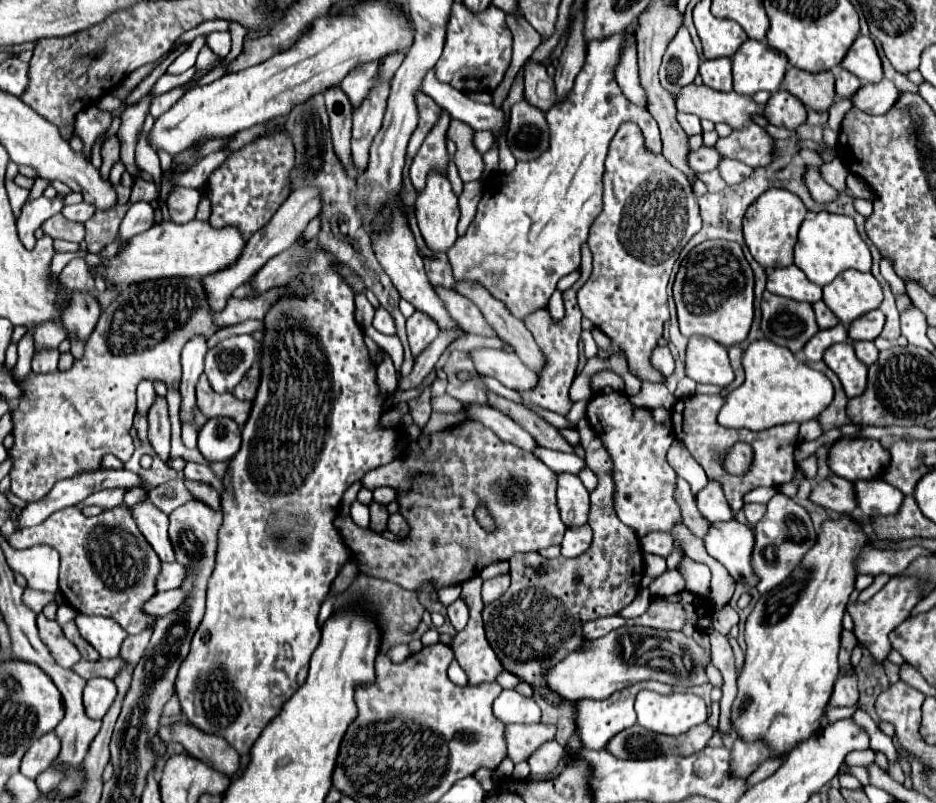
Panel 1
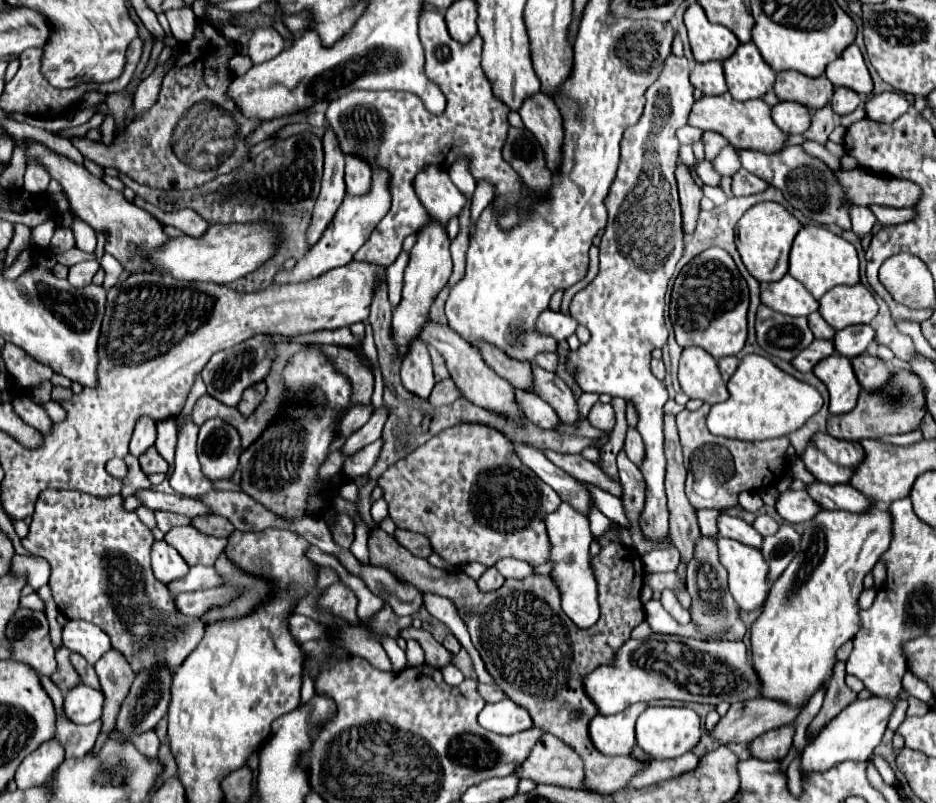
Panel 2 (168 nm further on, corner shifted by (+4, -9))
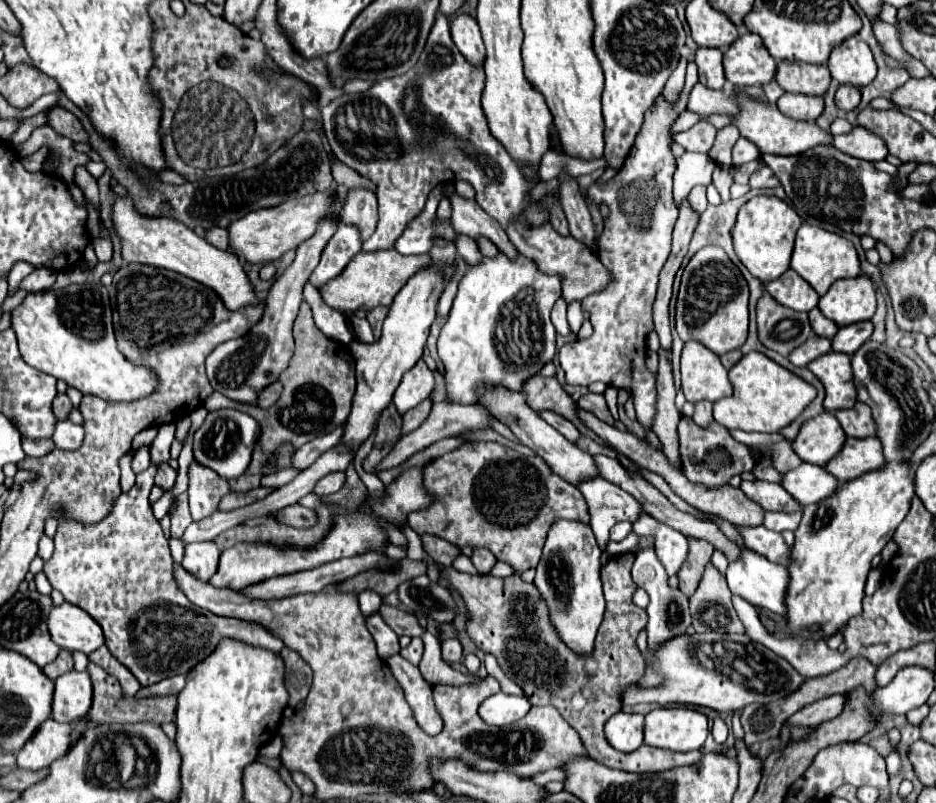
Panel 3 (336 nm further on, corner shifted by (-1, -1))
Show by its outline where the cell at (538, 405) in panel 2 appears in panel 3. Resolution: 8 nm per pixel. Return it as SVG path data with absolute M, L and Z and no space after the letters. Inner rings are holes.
M541 411L541 417L549 425L553 425L561 435L565 435L569 441L577 441L577 437L579 437L577 427L573 427L573 423L569 423L563 415L553 415L553 411Z

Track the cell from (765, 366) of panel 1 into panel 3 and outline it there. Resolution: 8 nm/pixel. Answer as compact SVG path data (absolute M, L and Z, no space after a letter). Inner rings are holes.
M759 351L743 355L743 359L729 371L729 381L733 385L733 395L713 403L713 419L727 429L775 433L797 419L817 395L817 389L811 383Z

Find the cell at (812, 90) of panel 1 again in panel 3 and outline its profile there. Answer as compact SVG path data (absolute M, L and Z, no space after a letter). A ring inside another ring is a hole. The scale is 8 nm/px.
M779 61L775 79L787 93L803 93L819 97L827 93L831 83L831 73L825 65Z

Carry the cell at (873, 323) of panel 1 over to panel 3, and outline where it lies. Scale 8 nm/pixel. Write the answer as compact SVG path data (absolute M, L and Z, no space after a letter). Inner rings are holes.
M853 323L849 327L839 327L837 335L831 339L833 351L841 351L847 355L853 355L873 333L873 323Z

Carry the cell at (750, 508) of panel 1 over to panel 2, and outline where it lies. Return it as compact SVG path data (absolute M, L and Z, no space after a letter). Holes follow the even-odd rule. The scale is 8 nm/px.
M760 515L760 517L756 517L756 521L754 521L754 527L756 527L756 531L760 533L760 535L774 535L776 531L778 531L778 523L772 519L772 517L768 517L768 515Z

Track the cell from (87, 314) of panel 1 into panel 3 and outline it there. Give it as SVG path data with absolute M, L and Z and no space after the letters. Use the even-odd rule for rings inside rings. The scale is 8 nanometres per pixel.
M101 283L61 289L61 305L59 289L27 293L23 303L11 313L11 329L19 339L19 351L27 365L65 379L69 387L79 389L83 395L91 393L107 401L135 401L157 387L157 379L149 369L131 365L119 353L111 325L109 295Z

